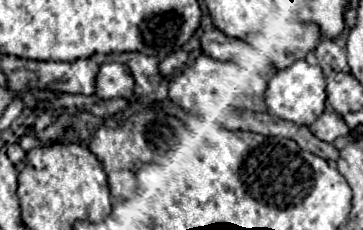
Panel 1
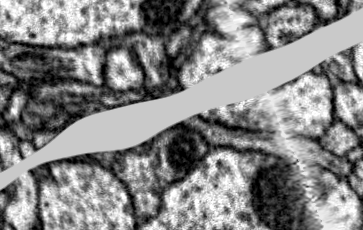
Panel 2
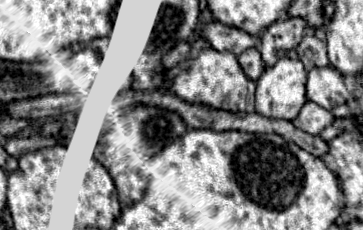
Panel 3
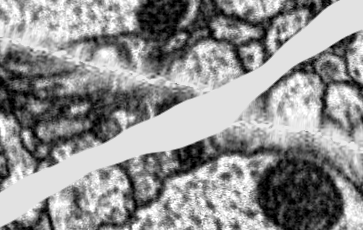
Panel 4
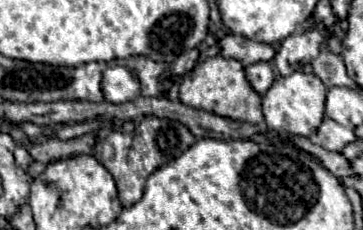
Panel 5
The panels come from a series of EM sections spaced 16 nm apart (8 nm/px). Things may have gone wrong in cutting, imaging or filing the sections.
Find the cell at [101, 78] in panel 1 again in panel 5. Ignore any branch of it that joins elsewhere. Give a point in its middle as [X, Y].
[121, 85]

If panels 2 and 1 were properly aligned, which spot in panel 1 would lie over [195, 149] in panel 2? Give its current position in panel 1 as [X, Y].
[175, 136]

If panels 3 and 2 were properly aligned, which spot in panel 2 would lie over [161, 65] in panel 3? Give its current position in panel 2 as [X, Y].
[166, 54]

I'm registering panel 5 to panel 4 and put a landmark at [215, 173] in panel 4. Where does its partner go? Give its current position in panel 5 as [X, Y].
[195, 163]

